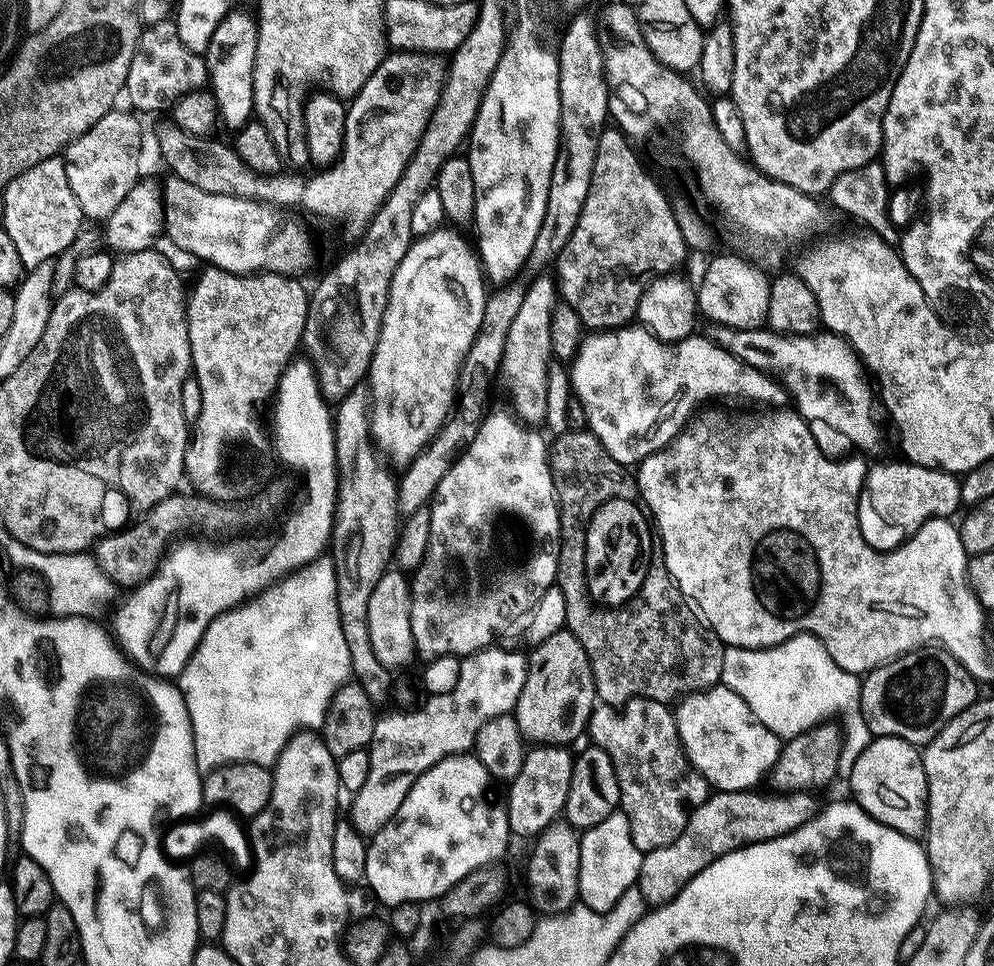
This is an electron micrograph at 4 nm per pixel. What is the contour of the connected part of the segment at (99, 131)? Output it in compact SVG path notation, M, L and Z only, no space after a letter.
M113 110L98 118L86 134L78 137L62 153L70 190L74 190L74 198L78 198L78 206L89 221L107 221L141 179L140 124L131 111L120 111Z

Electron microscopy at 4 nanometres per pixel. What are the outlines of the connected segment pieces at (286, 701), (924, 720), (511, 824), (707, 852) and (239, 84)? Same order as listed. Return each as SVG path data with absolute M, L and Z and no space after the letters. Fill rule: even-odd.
M321 554L317 560L277 580L280 581L261 596L253 595L216 615L192 651L188 665L180 671L178 687L192 720L196 766L201 773L238 760L275 765L280 752L301 726L316 730L323 725L330 698L352 676L350 650L346 650L338 618L336 564L331 555Z
M925 646L880 664L860 681L860 713L873 737L893 736L917 746L928 743L978 699L978 682L943 646Z
M536 746L525 755L522 770L507 785L508 830L513 837L535 838L563 813L566 794L570 790L574 759L573 753L568 751L564 746Z
M811 791L791 792L789 794L771 794L758 796L758 792L721 792L709 795L702 806L690 814L682 834L658 850L644 853L640 867L638 887L645 905L659 906L669 904L691 880L706 866L710 866L727 852L745 848L748 844L757 844L773 840L779 836L798 830L807 820L811 820L818 811L818 803Z
M229 11L214 30L208 43L206 59L210 79L210 92L219 111L232 119L233 129L240 129L253 119L254 109L254 62L256 61L256 22L257 17L248 12Z

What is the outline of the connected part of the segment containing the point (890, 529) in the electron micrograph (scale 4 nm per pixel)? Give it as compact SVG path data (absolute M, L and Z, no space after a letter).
M876 464L864 473L860 489L860 532L872 548L892 546L901 538L912 536L928 520L955 517L956 507L961 507L960 480L941 468L927 468L921 464Z

